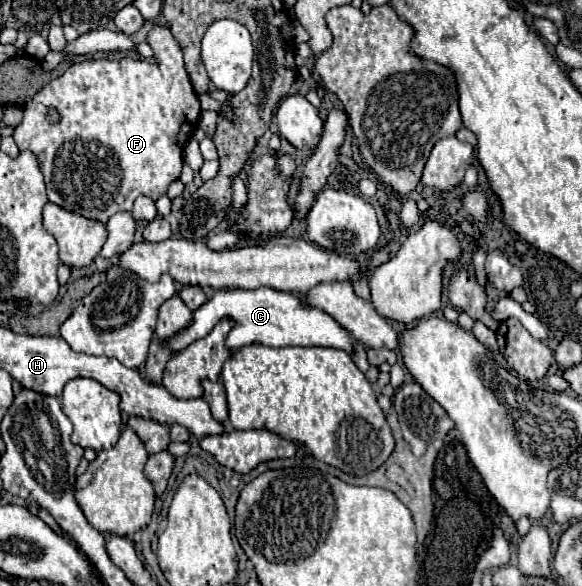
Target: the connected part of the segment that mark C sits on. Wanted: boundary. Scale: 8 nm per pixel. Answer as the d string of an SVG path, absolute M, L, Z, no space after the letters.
M257 288L257 290L215 292L215 296L209 302L205 302L201 308L193 312L191 326L175 334L171 340L167 340L167 346L173 350L173 354L177 354L193 340L207 336L213 330L213 326L223 318L231 318L237 322L237 326L227 336L227 348L231 350L251 344L265 344L265 346L331 346L351 352L355 342L347 334L347 330L343 330L329 314L325 314L319 308L309 308L307 304L301 302L299 296L279 292L273 288Z

